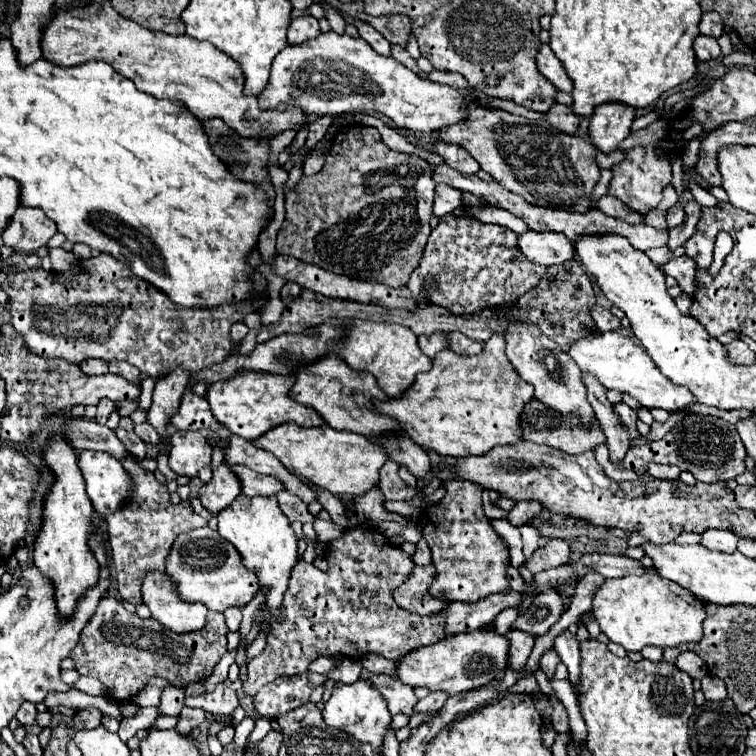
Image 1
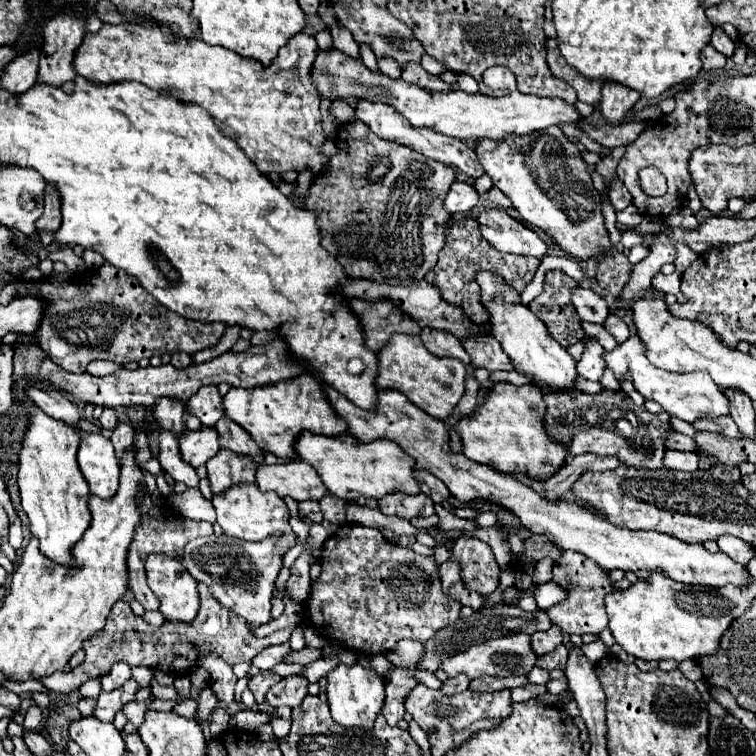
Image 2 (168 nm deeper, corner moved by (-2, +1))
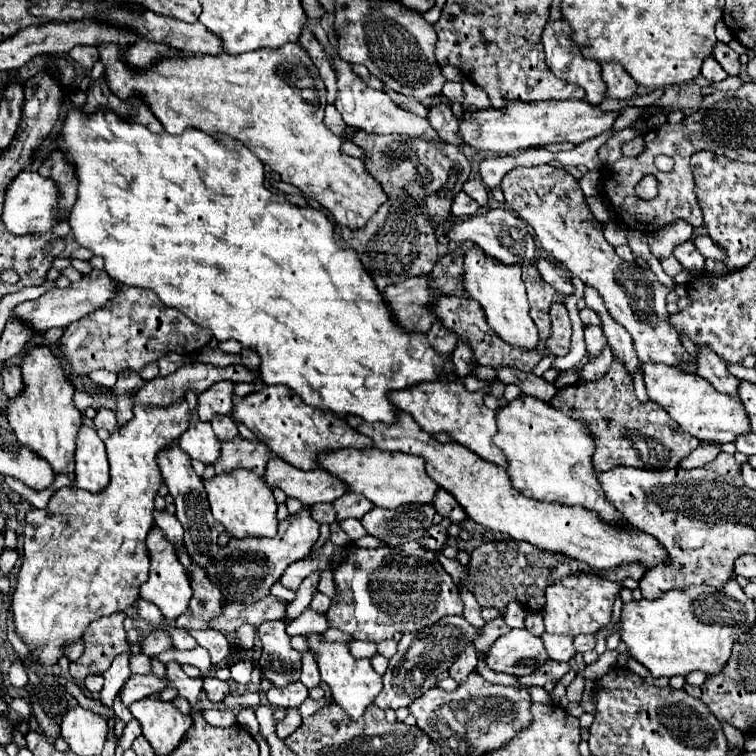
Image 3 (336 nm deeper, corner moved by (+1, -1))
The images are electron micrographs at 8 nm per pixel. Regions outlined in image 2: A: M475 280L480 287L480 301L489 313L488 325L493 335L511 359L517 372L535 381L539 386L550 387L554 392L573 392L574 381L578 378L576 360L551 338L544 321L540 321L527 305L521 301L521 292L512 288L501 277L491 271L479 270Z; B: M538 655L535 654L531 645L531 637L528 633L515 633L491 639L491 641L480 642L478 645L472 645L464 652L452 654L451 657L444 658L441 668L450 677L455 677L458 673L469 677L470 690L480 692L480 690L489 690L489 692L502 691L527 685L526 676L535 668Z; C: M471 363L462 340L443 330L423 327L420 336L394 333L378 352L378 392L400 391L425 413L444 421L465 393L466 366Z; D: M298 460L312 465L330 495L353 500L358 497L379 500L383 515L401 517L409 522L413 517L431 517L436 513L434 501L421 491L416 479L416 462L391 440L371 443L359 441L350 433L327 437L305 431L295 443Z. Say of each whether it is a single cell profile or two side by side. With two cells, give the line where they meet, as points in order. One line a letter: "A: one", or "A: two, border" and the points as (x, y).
A: one
B: two, border (525, 676), (484, 674), (470, 680)
C: two, border (420, 336), (422, 344), (436, 356), (458, 358), (466, 365)
D: two, border (421, 493), (409, 495), (397, 491), (386, 494), (379, 500)

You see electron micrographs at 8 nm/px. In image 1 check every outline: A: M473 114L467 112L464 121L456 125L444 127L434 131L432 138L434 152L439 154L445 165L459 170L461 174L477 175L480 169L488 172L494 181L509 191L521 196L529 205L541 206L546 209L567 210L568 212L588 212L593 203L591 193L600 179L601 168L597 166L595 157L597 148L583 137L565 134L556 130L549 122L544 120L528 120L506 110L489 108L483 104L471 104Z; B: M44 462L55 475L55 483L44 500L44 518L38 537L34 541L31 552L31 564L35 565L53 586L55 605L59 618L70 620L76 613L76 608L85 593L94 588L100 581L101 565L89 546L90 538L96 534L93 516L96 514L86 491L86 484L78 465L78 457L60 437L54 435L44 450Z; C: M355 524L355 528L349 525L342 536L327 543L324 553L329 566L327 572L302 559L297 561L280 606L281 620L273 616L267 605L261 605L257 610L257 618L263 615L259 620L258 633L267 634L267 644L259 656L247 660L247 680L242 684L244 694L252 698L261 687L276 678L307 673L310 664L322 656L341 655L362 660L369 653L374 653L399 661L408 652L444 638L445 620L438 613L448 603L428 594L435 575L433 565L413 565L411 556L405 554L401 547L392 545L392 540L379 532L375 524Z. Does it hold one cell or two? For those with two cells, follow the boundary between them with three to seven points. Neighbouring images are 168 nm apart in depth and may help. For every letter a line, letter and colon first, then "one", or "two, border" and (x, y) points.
A: two, border (435, 142), (457, 143), (472, 157), (480, 168)
B: one
C: two, border (414, 565), (405, 580), (392, 592), (392, 597), (401, 607), (413, 613), (437, 613)

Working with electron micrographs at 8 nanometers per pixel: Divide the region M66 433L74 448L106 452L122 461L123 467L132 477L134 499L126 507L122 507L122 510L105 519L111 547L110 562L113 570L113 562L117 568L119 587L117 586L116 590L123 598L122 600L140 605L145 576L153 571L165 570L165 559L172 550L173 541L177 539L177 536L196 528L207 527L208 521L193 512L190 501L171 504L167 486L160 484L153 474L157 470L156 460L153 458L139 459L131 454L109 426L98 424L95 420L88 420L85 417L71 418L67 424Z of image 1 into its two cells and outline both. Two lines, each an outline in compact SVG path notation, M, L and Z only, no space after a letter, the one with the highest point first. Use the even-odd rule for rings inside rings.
M85 417L71 418L67 424L66 433L74 448L106 452L120 461L132 459L132 461L139 464L144 470L149 470L149 472L154 473L157 470L156 460L153 458L137 458L117 438L114 430L111 430L109 426L98 424L95 420L88 420Z
M132 459L123 460L122 465L134 482L134 499L126 507L122 507L122 510L105 518L111 547L110 562L113 570L113 562L117 568L119 587L116 590L122 600L140 605L145 576L153 571L165 570L165 559L177 536L196 528L207 527L208 521L193 512L190 501L171 504L167 486L160 484L149 470L144 470Z

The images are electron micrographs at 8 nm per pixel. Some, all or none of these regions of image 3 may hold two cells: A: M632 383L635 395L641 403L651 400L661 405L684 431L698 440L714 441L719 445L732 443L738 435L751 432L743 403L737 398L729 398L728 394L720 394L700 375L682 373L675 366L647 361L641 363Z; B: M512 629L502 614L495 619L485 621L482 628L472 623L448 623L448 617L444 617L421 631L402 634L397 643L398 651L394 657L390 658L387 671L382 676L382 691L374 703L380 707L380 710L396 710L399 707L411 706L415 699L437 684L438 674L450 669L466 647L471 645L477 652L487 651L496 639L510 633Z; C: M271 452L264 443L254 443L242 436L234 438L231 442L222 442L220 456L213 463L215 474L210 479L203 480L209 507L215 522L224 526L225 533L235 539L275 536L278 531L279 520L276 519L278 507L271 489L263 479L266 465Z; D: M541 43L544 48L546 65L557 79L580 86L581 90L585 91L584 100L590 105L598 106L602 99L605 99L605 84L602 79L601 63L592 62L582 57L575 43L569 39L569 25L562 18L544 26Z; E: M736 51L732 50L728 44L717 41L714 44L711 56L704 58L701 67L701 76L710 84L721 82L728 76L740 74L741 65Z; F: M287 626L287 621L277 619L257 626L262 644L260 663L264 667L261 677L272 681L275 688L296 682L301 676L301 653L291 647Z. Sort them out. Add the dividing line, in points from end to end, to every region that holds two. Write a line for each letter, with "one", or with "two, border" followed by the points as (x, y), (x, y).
A: two, border (641, 366), (644, 387), (650, 399)
B: one
C: two, border (216, 475), (232, 470), (246, 469), (262, 476)
D: one
E: two, border (710, 56), (720, 65), (729, 75)
F: one

